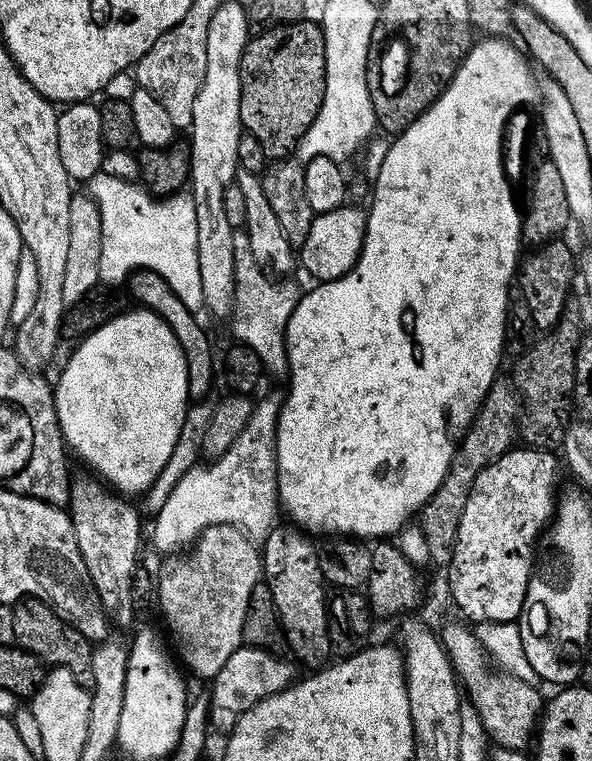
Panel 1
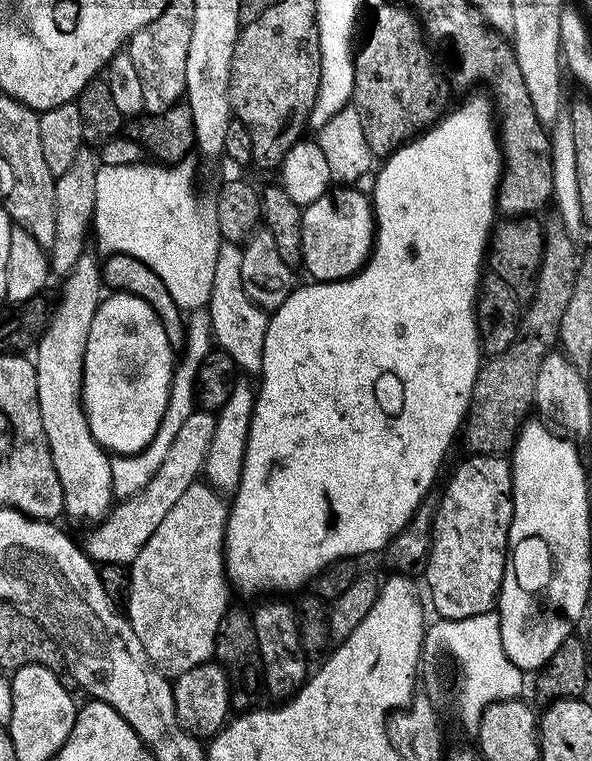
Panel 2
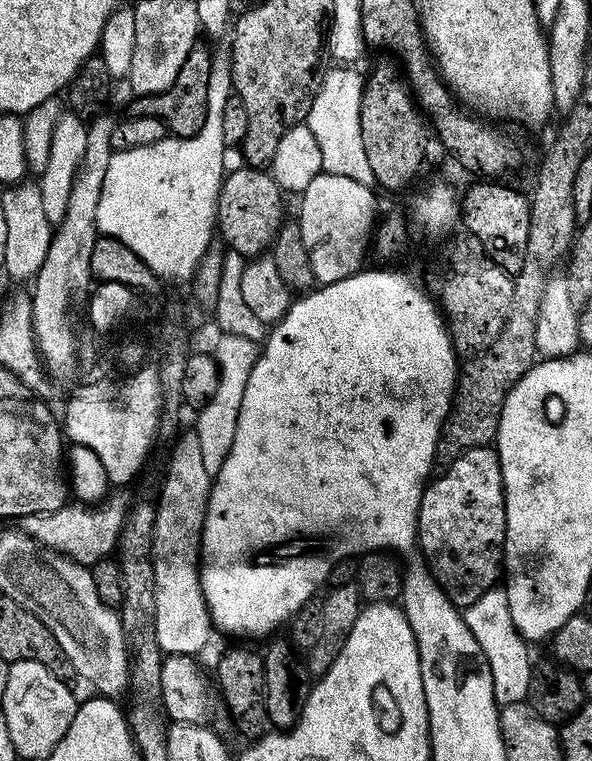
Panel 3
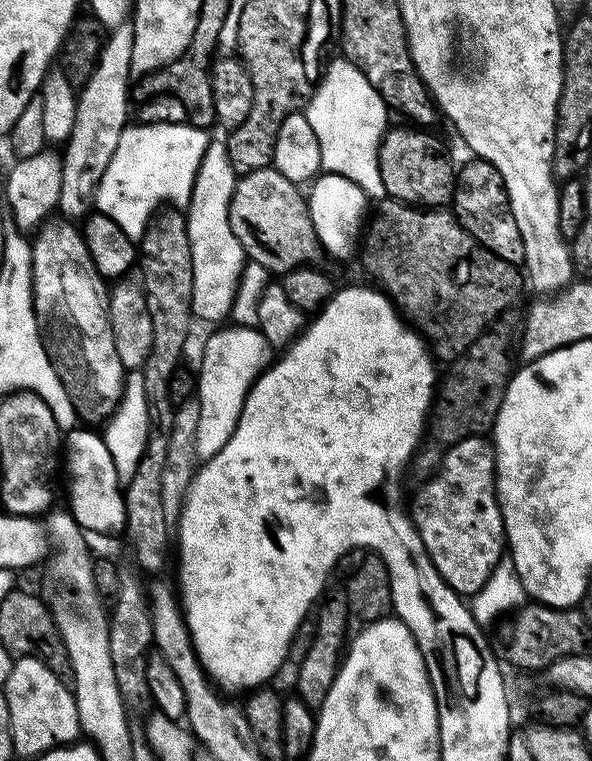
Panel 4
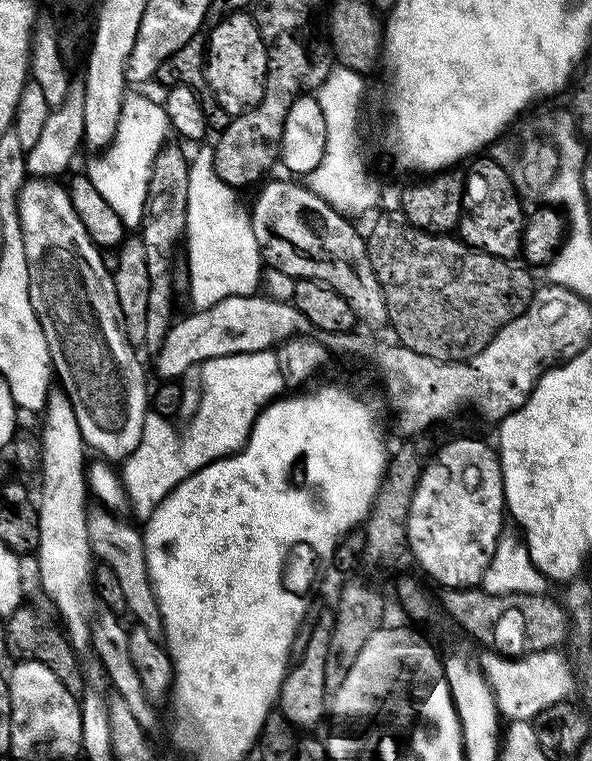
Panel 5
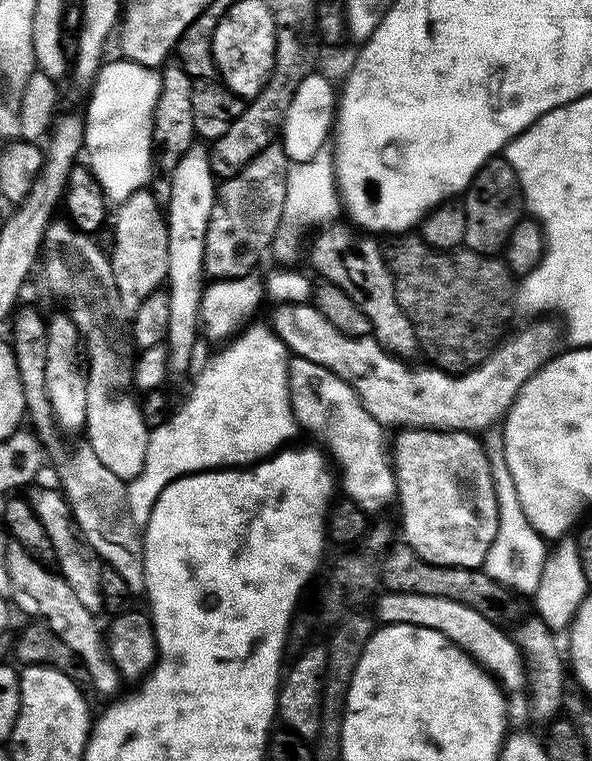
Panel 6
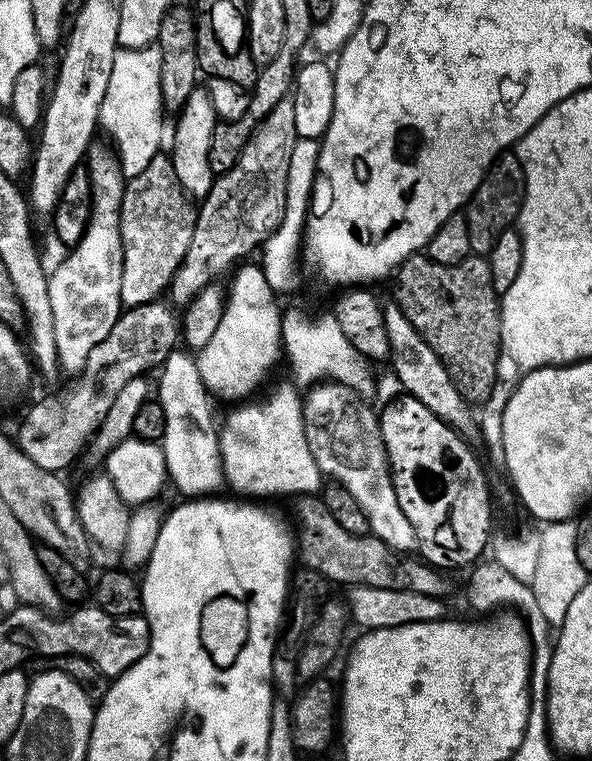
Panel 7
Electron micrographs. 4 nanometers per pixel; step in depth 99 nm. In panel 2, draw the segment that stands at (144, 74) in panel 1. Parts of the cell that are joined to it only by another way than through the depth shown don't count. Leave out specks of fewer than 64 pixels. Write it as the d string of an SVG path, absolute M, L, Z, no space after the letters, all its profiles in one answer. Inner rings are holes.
M186 3L169 6L164 9L160 18L151 22L143 30L133 33L129 43L130 50L127 59L132 63L135 70L141 68L157 87L161 98L168 102L175 96L185 95L185 76L187 74L187 54L190 50L192 32L192 9Z

